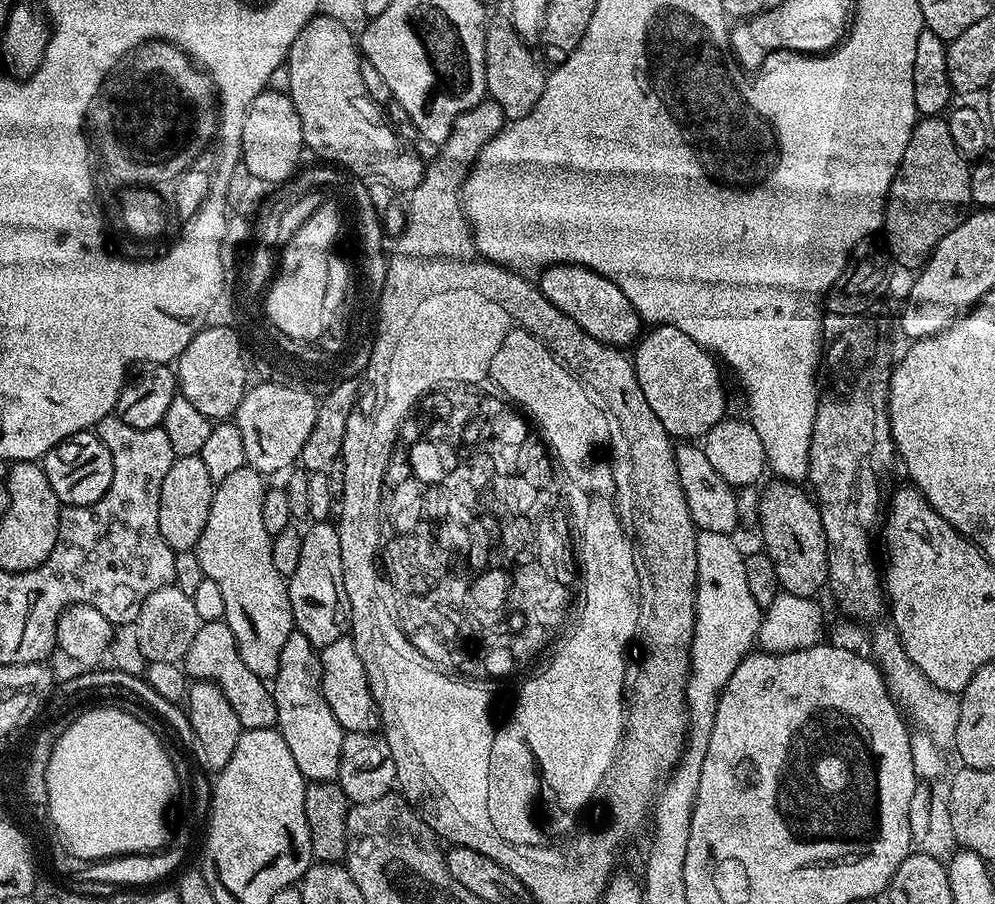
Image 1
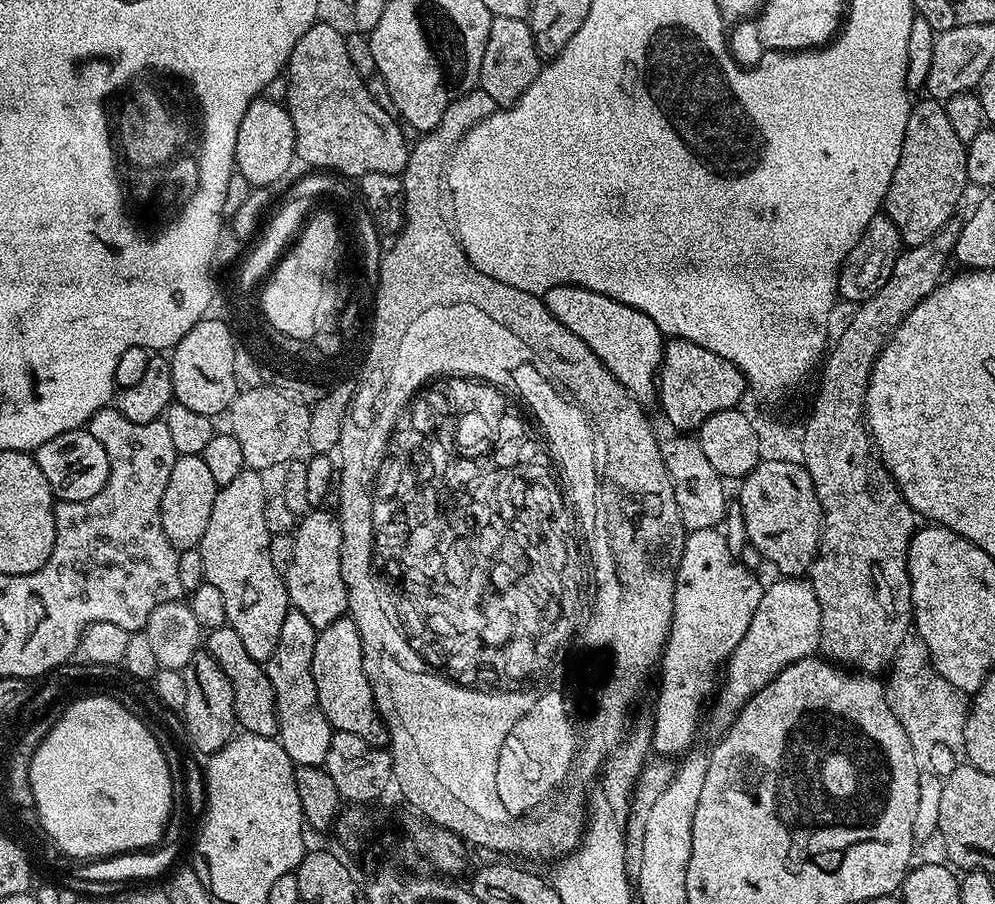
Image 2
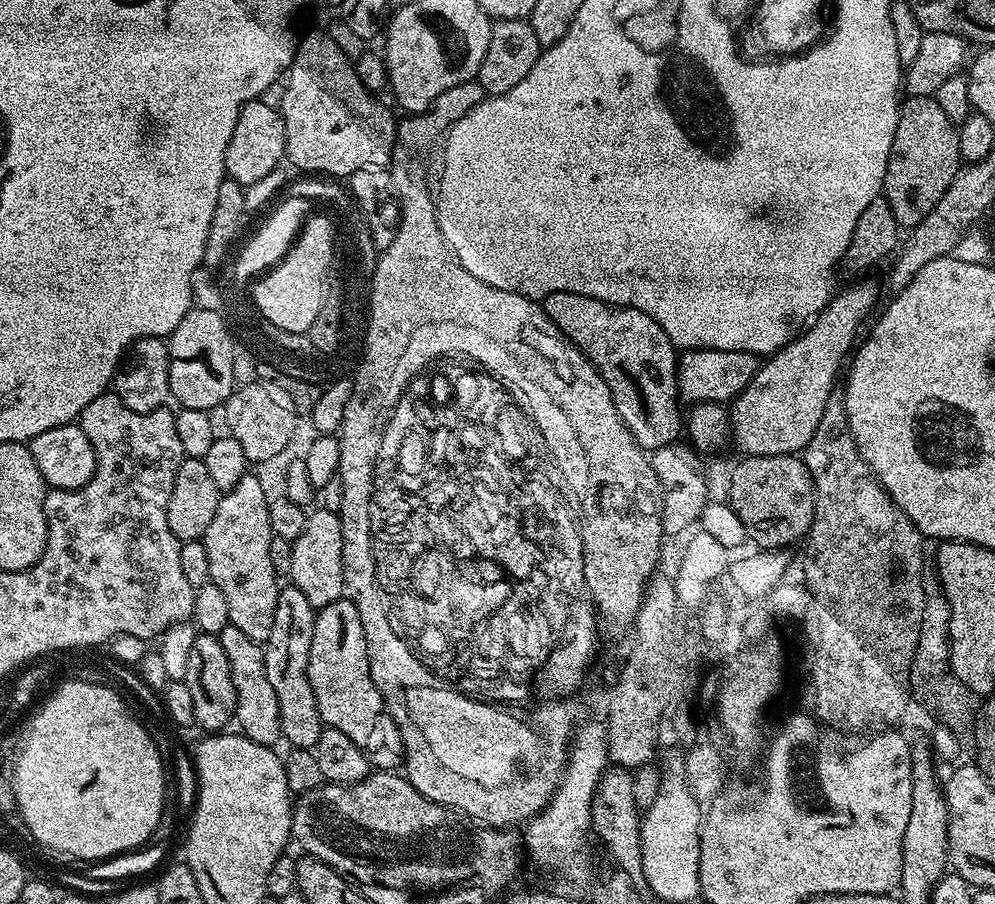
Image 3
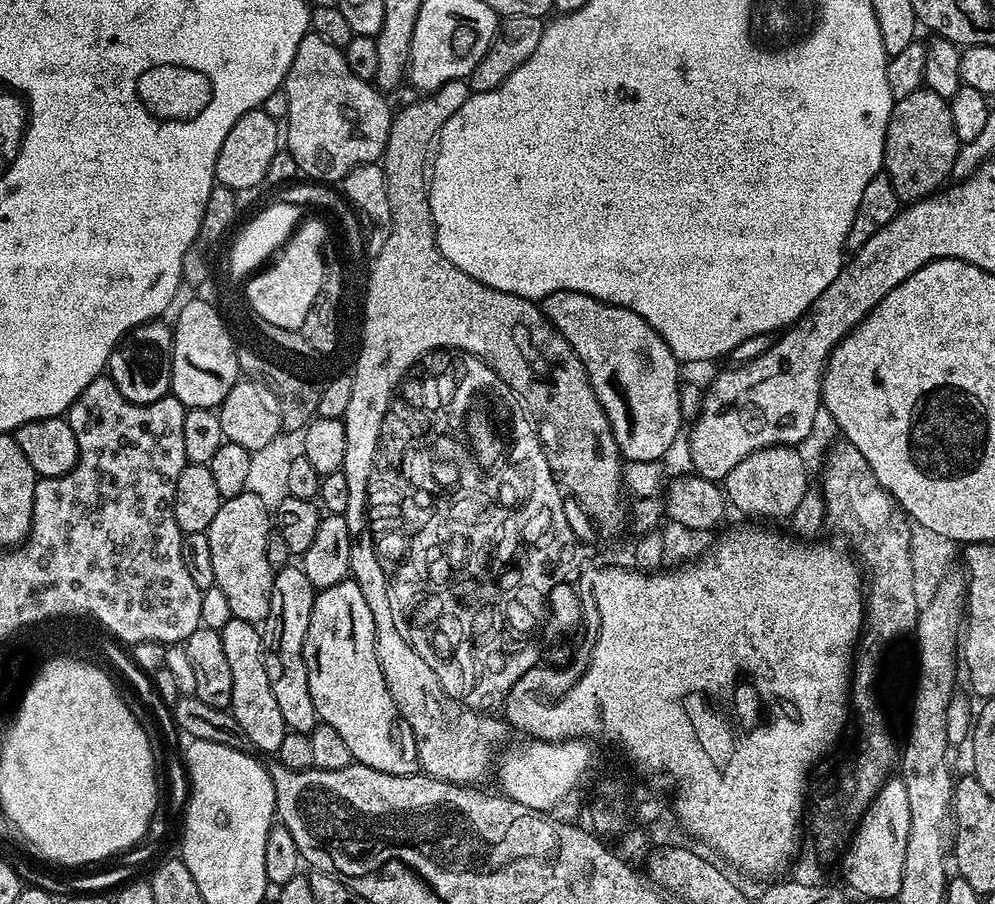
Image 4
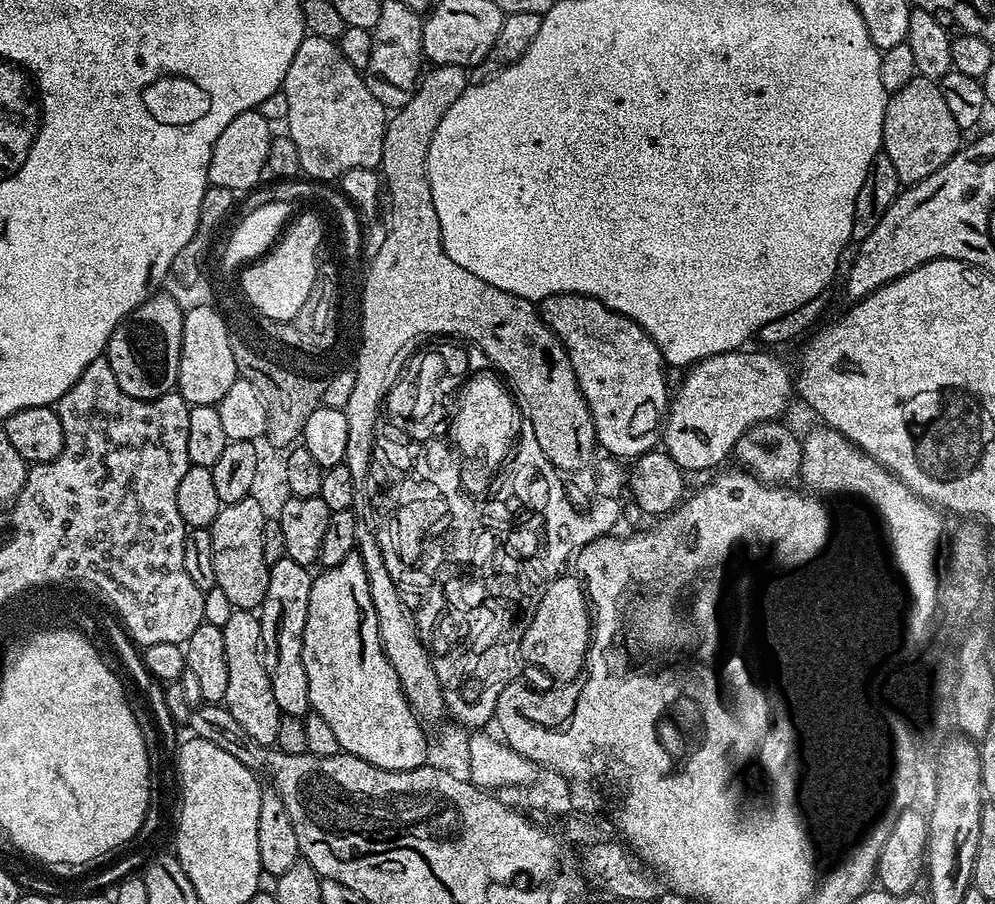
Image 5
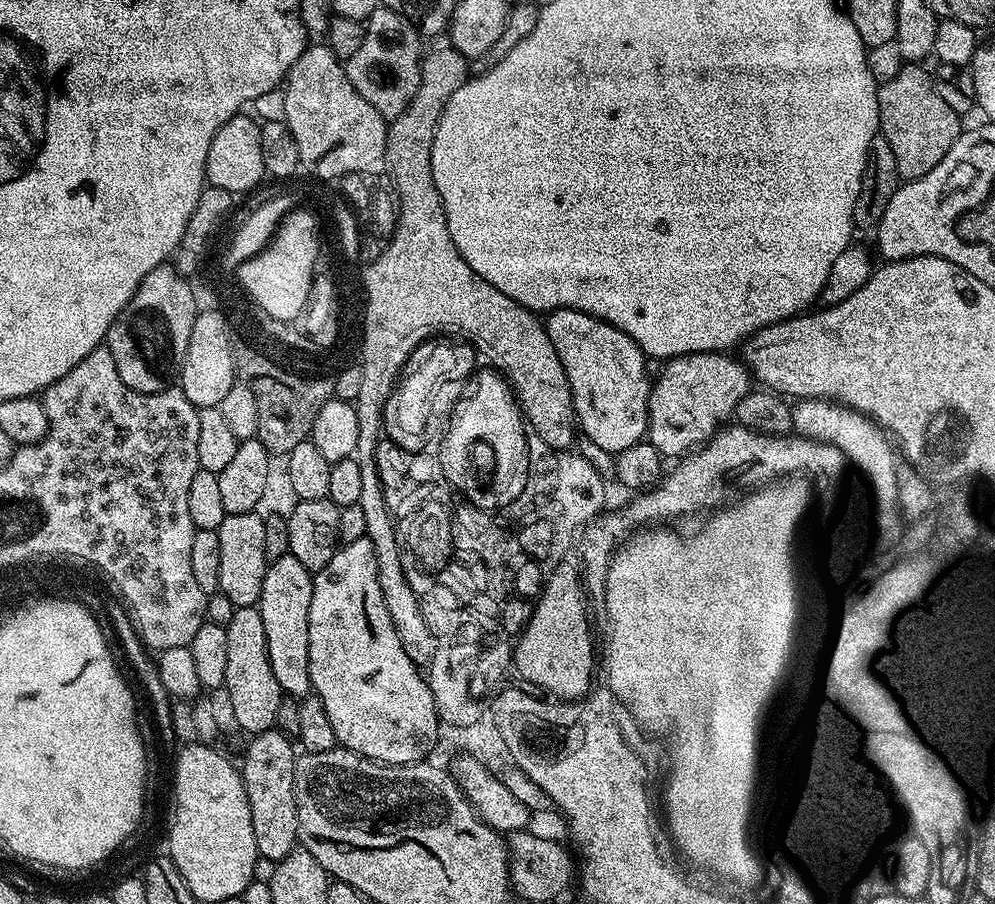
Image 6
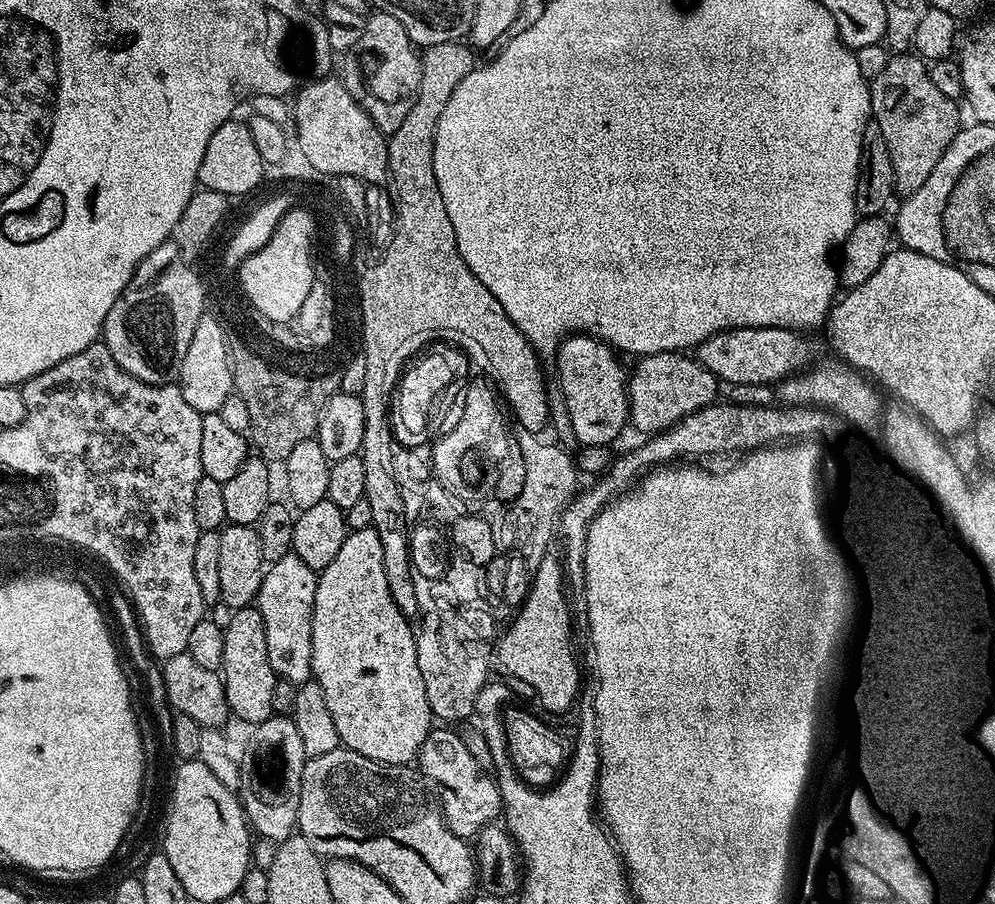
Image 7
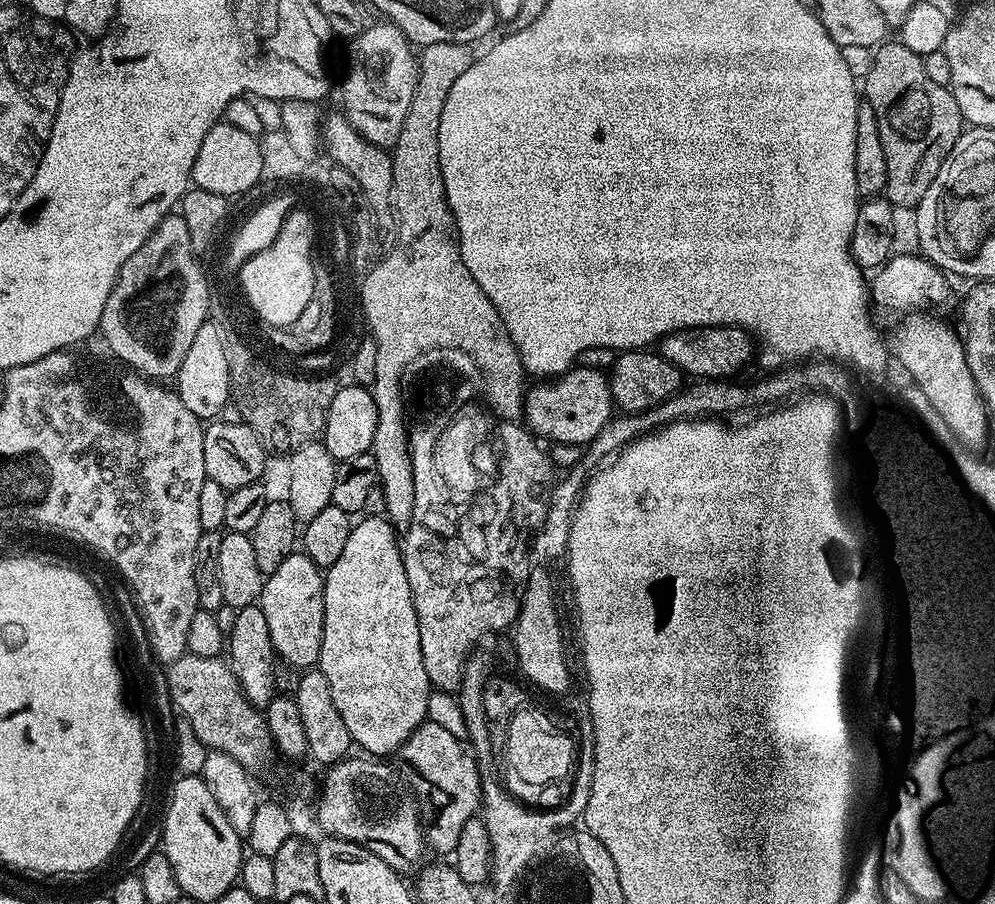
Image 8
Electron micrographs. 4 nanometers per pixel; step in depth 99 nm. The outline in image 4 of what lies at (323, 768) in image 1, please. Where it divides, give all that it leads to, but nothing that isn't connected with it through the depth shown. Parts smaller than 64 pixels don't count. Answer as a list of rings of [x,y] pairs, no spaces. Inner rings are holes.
[[[285,566],[272,577],[270,614],[262,625],[264,637],[264,661],[266,678],[270,678],[270,690],[282,710],[284,724],[293,732],[310,733],[315,730],[318,717],[314,710],[314,698],[310,698],[310,678],[304,657],[306,626],[310,626],[310,610],[314,610],[317,588],[306,578],[303,567]]]

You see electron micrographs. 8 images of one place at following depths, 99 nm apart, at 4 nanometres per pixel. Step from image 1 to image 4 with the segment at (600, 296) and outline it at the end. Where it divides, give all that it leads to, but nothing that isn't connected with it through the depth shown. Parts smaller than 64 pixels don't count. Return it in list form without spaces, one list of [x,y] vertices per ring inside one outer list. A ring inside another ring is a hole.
[[[558,290],[554,294],[545,296],[542,301],[544,317],[549,320],[557,330],[562,334],[562,338],[566,338],[569,346],[578,354],[578,358],[582,362],[582,366],[586,370],[586,374],[590,378],[590,386],[594,390],[594,394],[598,398],[598,402],[602,406],[602,410],[606,414],[606,418],[610,422],[610,430],[614,434],[614,438],[620,447],[620,455],[625,461],[637,460],[638,462],[650,462],[651,460],[663,461],[664,455],[672,448],[672,443],[676,440],[676,435],[680,432],[680,424],[682,425],[682,417],[680,415],[680,389],[682,387],[682,379],[680,380],[680,368],[676,355],[670,350],[670,346],[666,346],[666,342],[648,323],[638,314],[634,314],[625,308],[619,308],[613,304],[602,302],[593,296],[586,294],[578,294],[574,290]]]

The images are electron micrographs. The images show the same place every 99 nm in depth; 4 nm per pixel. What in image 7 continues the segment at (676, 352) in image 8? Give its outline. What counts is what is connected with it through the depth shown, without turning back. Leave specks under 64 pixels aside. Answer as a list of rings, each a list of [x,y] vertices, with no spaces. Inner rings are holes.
[[[731,328],[706,338],[695,349],[695,359],[704,364],[717,381],[725,385],[775,385],[789,376],[807,369],[808,344],[799,331],[791,328]]]

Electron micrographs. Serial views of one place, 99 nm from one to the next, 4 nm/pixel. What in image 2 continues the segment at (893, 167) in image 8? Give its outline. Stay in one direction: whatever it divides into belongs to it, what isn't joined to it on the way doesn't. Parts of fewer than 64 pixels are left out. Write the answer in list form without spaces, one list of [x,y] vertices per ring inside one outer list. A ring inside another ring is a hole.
[[[923,98],[908,109],[902,154],[894,166],[894,178],[884,195],[883,211],[894,222],[901,241],[913,248],[936,236],[955,216],[956,207],[969,187],[966,174],[968,149],[954,134],[943,103]]]

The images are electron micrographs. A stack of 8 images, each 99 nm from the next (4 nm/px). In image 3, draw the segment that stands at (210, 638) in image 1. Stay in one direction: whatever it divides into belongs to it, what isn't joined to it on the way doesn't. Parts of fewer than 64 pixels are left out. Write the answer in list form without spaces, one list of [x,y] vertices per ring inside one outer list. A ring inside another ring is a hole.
[[[227,624],[220,631],[222,650],[226,650],[226,658],[230,658],[230,674],[234,678],[234,690],[236,691],[236,715],[235,723],[240,723],[239,731],[246,737],[259,744],[276,746],[281,743],[280,715],[278,714],[278,697],[275,696],[270,686],[270,678],[266,678],[266,662],[264,661],[264,649],[255,644],[238,626]]]

